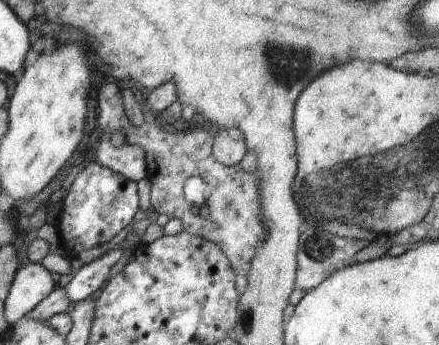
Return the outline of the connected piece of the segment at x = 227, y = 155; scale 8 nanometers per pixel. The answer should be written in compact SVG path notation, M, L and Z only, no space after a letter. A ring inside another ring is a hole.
M239 128L220 129L219 134L214 137L213 157L228 166L239 164L248 151L245 138Z

